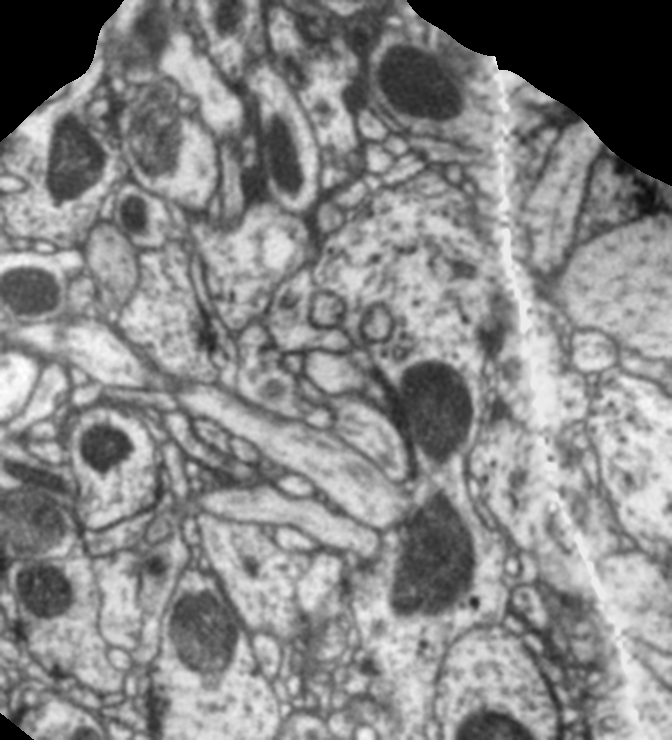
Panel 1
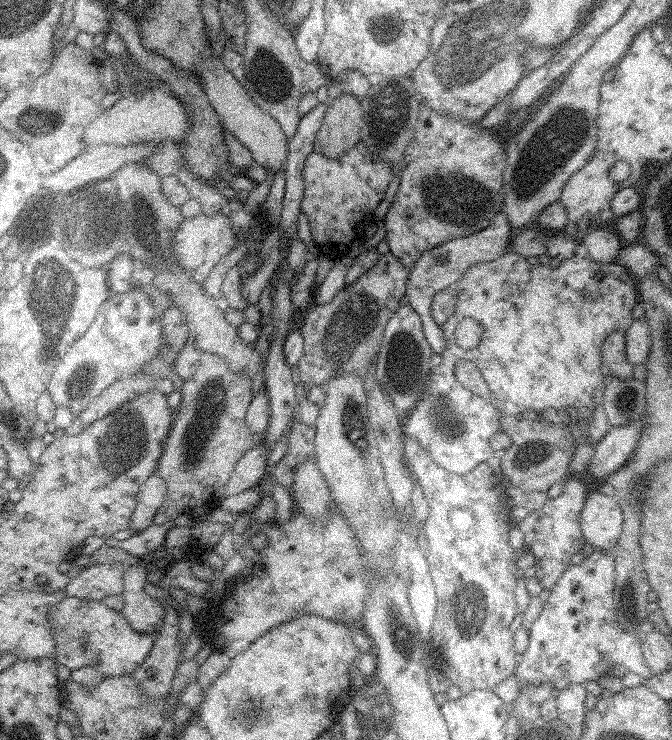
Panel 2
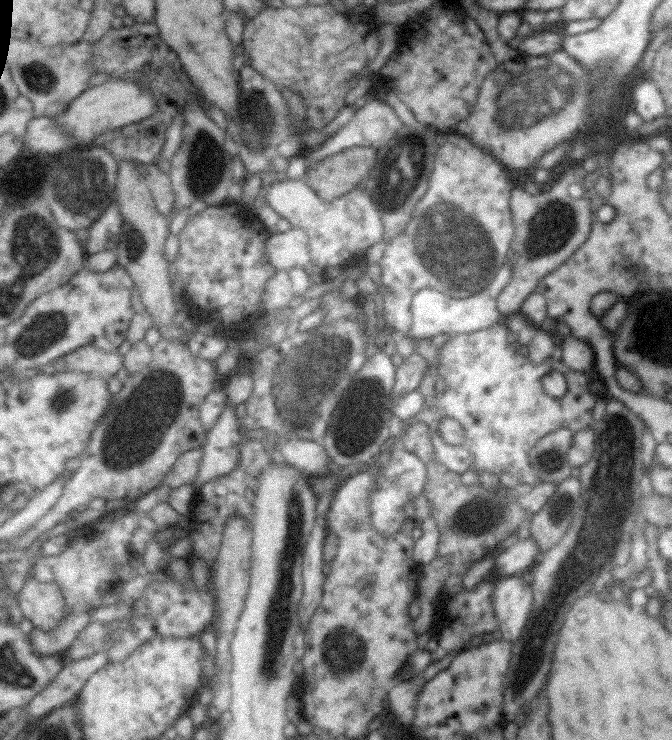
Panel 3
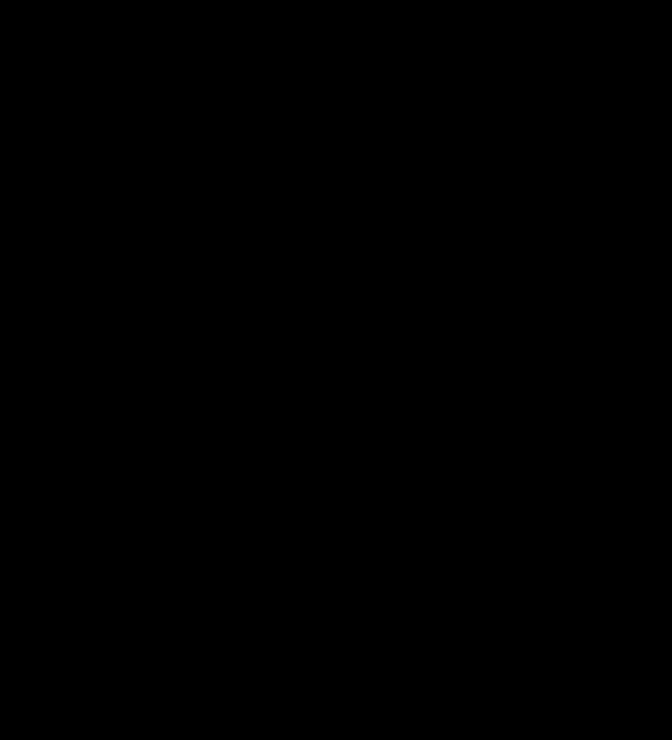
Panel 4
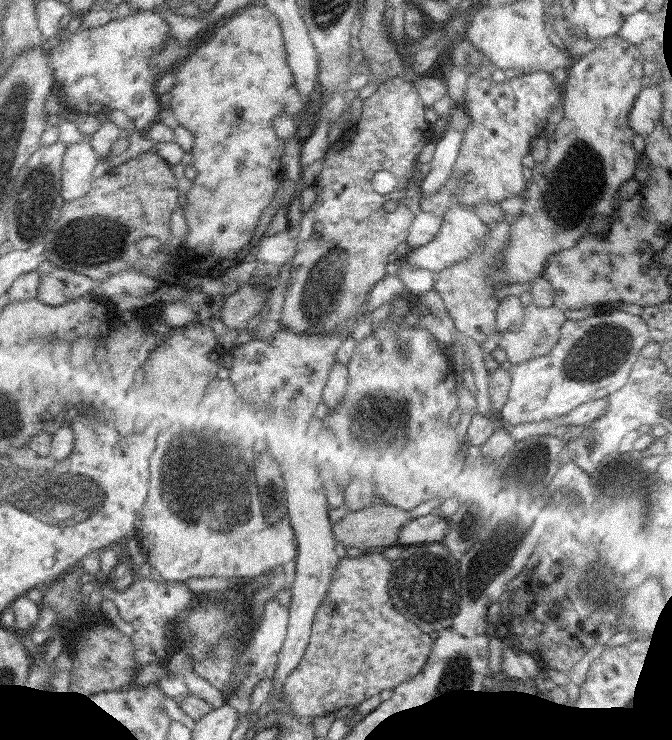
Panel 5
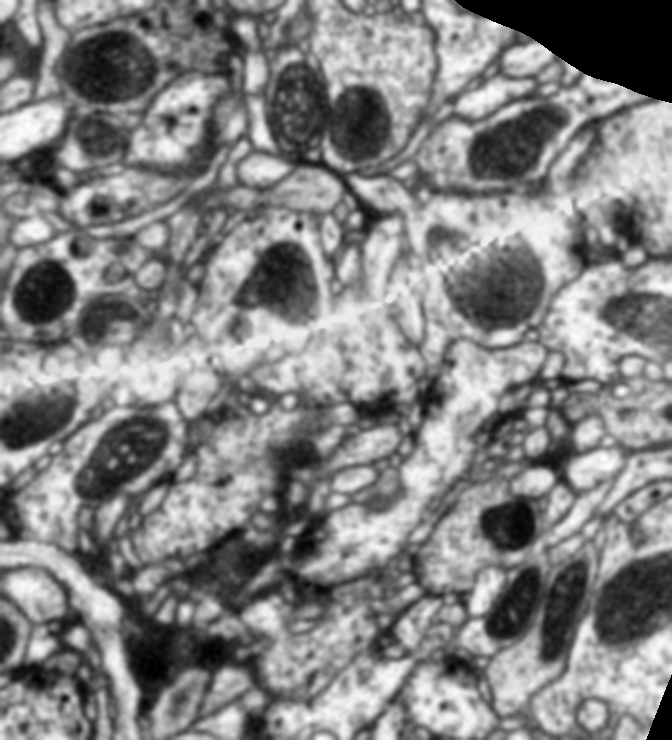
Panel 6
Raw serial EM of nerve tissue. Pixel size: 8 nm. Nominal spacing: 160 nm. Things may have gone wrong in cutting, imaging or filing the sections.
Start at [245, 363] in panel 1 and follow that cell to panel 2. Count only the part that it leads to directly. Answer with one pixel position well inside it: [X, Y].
[342, 338]

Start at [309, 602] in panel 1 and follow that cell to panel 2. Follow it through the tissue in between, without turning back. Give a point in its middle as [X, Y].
[252, 469]

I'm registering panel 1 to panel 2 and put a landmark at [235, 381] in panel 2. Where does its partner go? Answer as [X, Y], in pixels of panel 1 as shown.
[245, 517]

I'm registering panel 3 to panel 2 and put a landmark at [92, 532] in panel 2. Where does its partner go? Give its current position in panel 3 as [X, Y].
[9, 481]

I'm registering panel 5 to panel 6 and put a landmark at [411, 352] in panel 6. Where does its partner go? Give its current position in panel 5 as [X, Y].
[233, 378]

